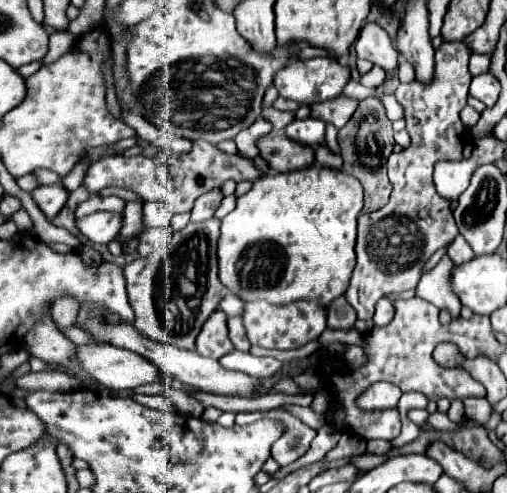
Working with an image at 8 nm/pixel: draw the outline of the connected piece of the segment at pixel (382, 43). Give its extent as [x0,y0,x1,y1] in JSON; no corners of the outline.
[356,23,398,75]

